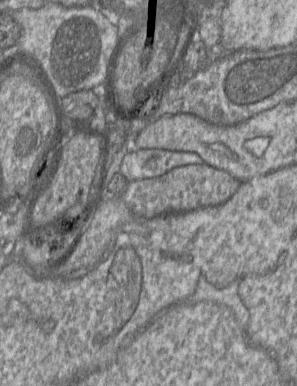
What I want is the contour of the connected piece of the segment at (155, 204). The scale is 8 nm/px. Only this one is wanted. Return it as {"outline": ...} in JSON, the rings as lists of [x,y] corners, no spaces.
{"outline":[[[206,163],[175,167],[163,175],[128,182],[121,198],[136,215],[151,218],[217,206],[232,197],[242,182],[228,172]]]}

